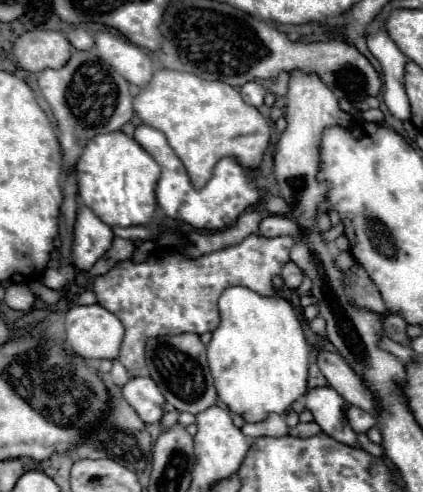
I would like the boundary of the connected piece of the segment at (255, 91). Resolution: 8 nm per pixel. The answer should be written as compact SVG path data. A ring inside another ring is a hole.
M248 81L246 85L240 87L240 93L242 93L242 99L248 103L248 105L254 105L254 107L260 107L264 103L264 89L260 87L260 83L256 81Z

